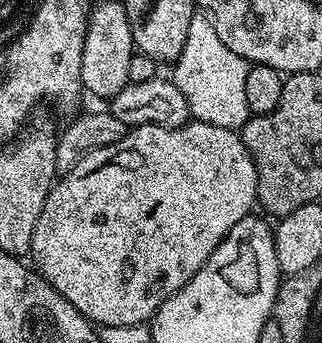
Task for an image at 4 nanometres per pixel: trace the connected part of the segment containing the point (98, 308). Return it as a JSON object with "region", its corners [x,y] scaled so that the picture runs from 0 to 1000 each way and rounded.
{"region":[[[587,350],[575,364],[550,373],[425,367],[398,376],[382,402],[363,408],[363,420],[339,420],[326,431],[301,431],[261,449],[161,539],[152,571],[140,583],[140,606],[127,606],[115,665],[102,665],[93,749],[109,752],[106,784],[130,799],[140,819],[193,869],[214,875],[227,898],[248,904],[270,924],[273,939],[307,950],[453,942],[478,927],[481,901],[512,872],[562,843],[630,778],[637,758],[649,758],[649,746],[686,711],[696,688],[717,673],[724,653],[736,653],[736,641],[770,633],[789,615],[780,609],[795,609],[795,601],[798,490],[761,431],[752,399],[733,382],[602,350]]]}

